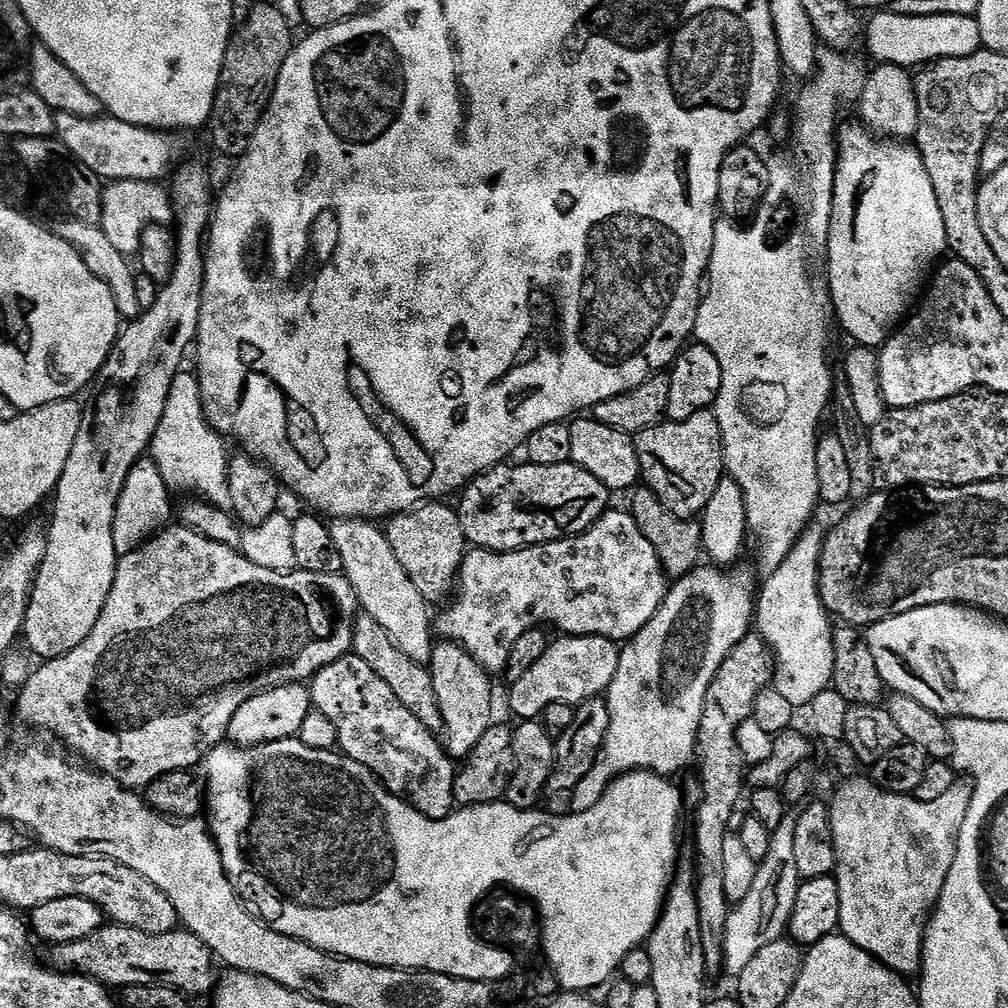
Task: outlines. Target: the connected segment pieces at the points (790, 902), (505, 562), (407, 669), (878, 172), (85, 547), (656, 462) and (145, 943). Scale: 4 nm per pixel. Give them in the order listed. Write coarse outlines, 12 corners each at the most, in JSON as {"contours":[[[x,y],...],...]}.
{"contours":[[[785,811],[750,894],[729,911],[723,971],[785,939],[802,883]],[[631,511],[516,552],[473,547],[435,617],[503,673],[553,624],[631,640],[669,587]],[[357,615],[352,652],[433,730],[444,723],[431,671]],[[838,132],[826,288],[876,350],[948,252],[926,162]],[[198,310],[116,337],[54,493],[22,633],[41,661],[94,630],[114,510]],[[715,411],[634,439],[643,483],[699,517],[726,472]],[[108,922],[51,945],[56,971],[112,990],[165,984],[189,998],[218,983],[187,930]]]}

